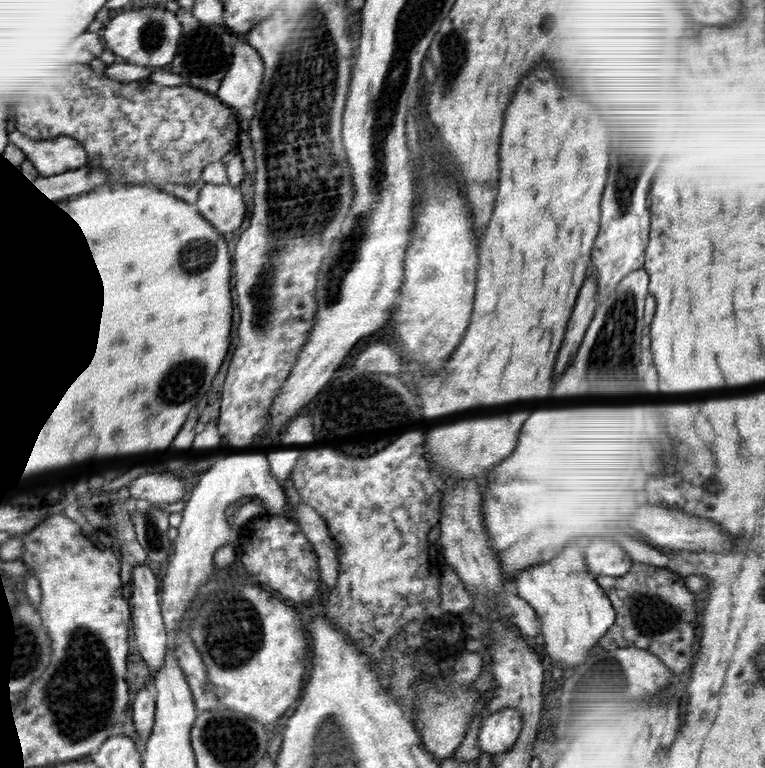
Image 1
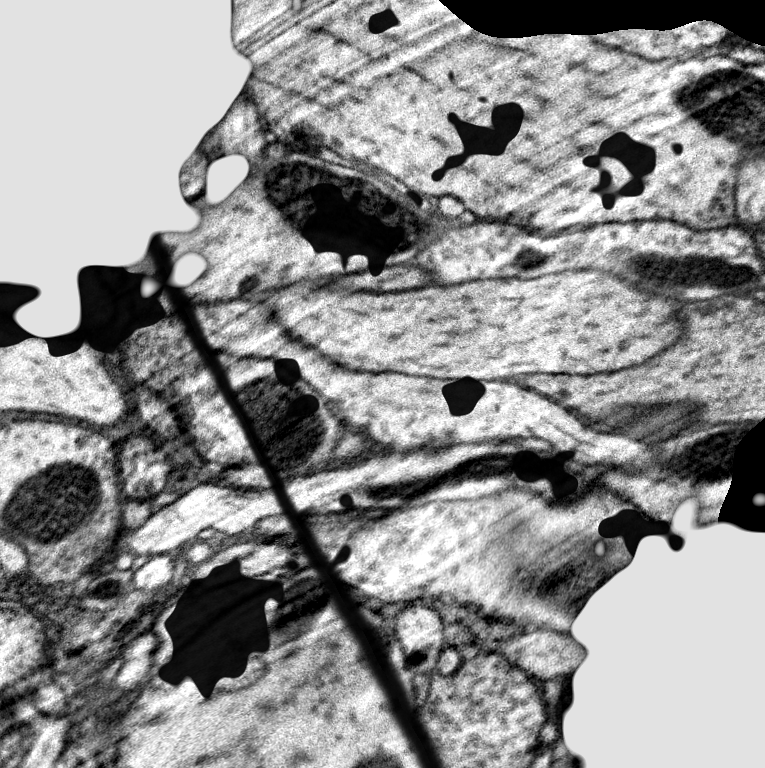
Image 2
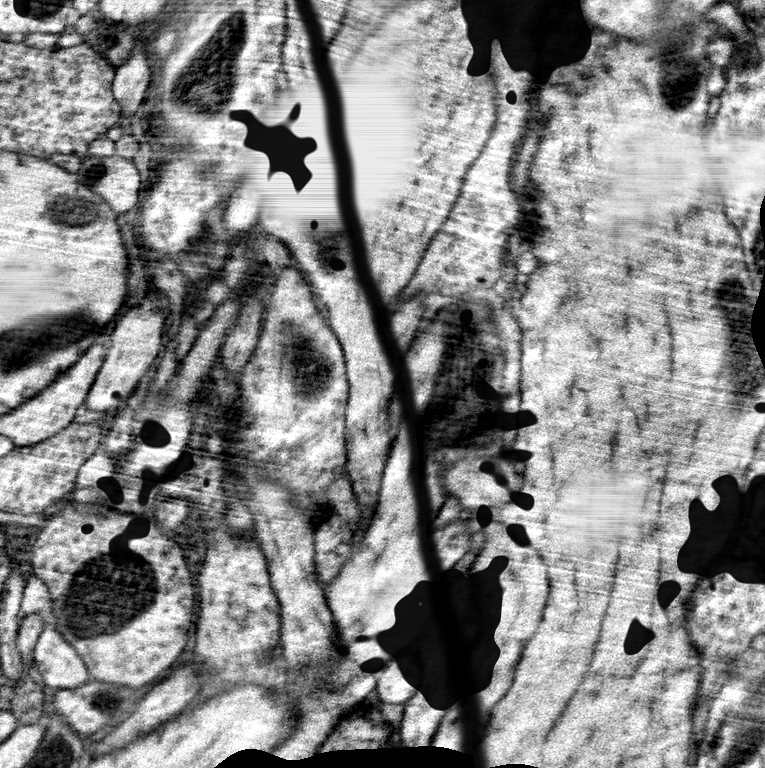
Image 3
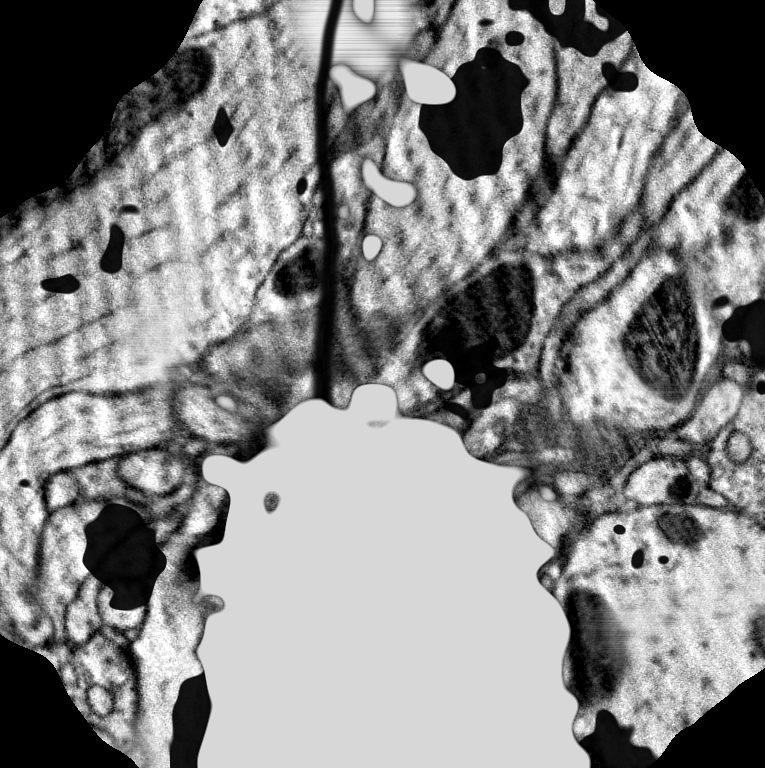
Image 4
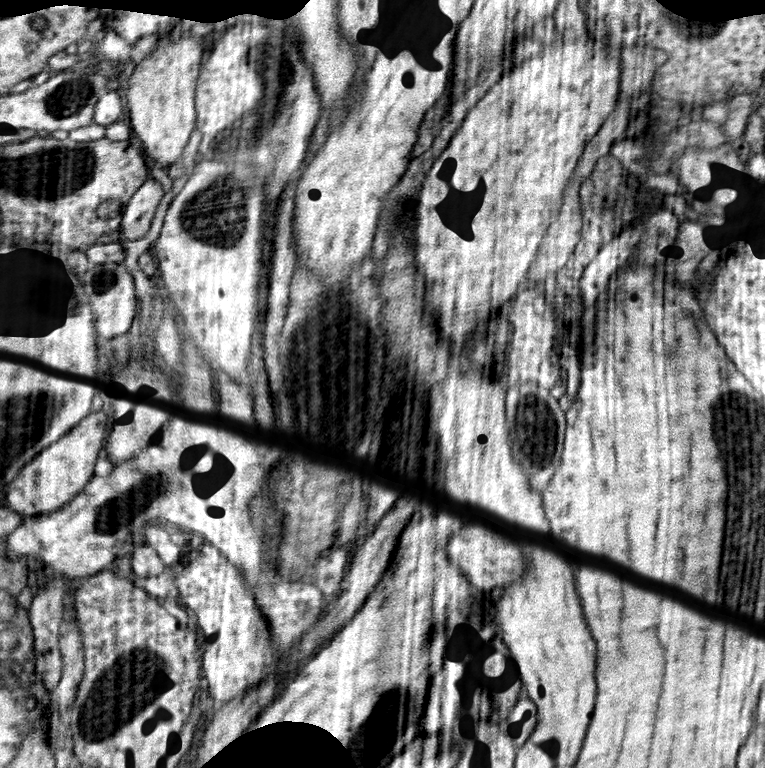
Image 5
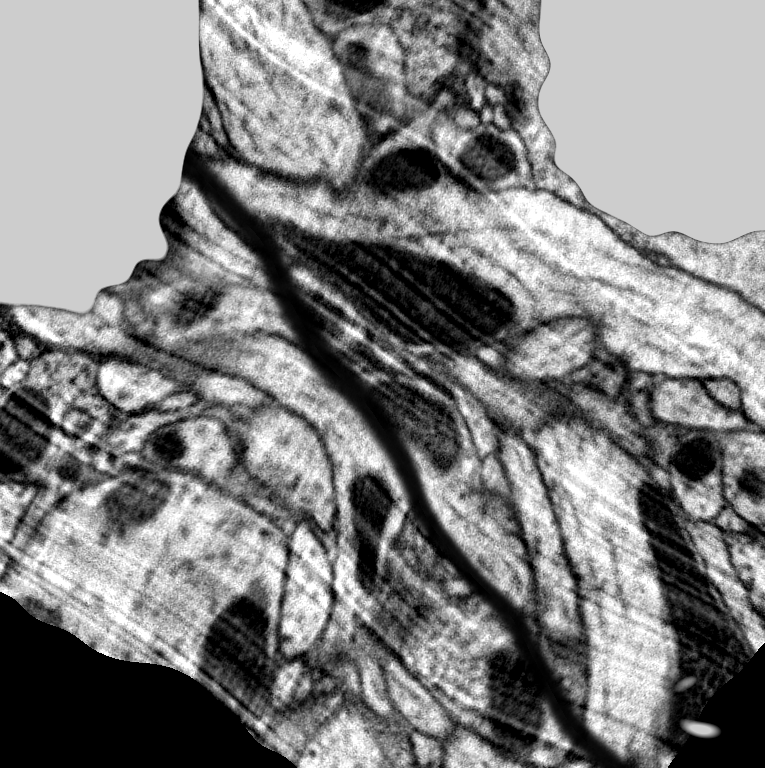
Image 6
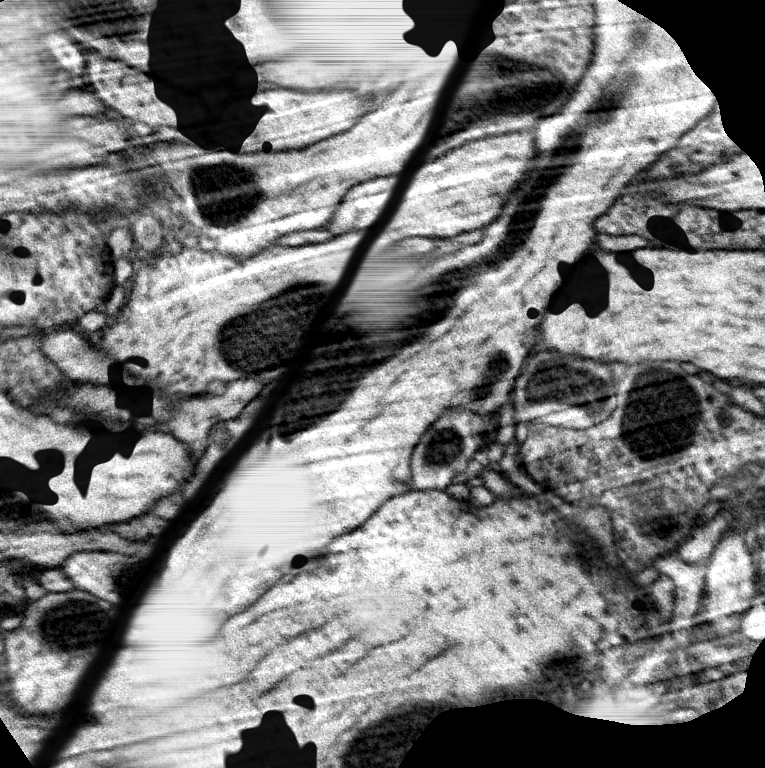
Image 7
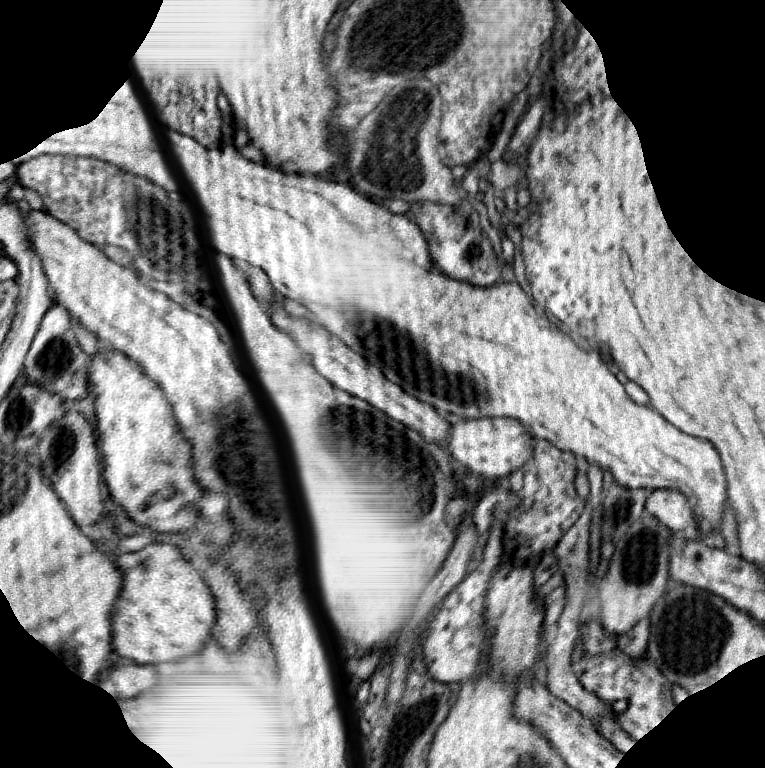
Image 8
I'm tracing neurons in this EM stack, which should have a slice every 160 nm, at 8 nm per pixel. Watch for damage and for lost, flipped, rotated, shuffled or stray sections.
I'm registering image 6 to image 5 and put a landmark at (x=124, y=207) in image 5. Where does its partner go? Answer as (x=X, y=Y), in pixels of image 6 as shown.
(x=104, y=386)

